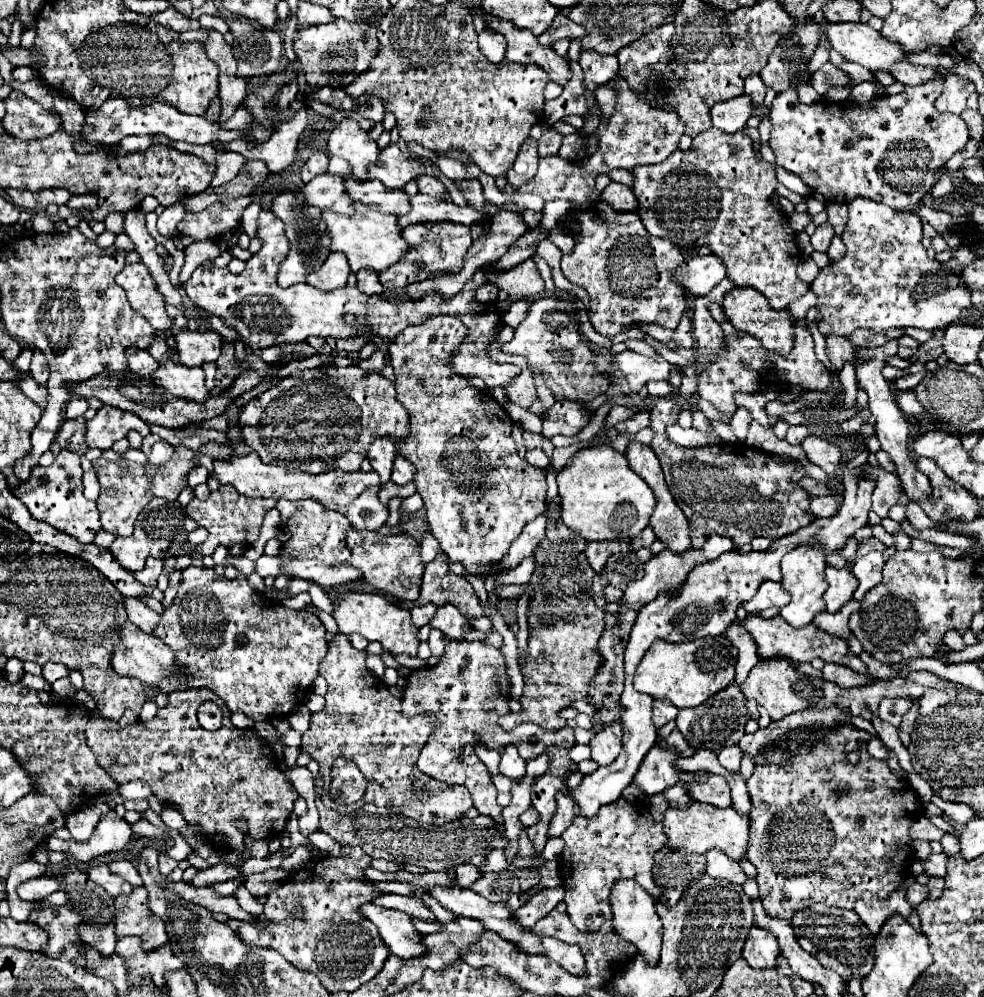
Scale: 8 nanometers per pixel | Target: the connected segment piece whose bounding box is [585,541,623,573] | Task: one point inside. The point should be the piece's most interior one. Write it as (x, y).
(597, 553)

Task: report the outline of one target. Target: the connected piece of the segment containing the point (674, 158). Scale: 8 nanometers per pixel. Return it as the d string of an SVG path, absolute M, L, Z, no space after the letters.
M711 127L703 135L697 135L687 151L677 149L659 165L635 167L633 175L633 191L639 199L637 213L649 235L669 239L683 251L683 255L687 255L687 251L691 249L707 245L713 255L723 259L727 277L735 285L761 291L775 311L785 309L787 303L809 291L809 285L803 283L795 273L799 263L795 231L789 227L787 215L783 215L769 203L769 197L775 193L777 185L775 169L771 163L755 161L753 141L747 133L737 131L731 135L721 135L721 131L715 131L715 127Z

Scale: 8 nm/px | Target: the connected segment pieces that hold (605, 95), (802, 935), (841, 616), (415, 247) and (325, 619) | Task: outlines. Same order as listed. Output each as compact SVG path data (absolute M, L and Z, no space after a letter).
M603 85L595 93L597 93L599 107L603 107L603 113L611 115L611 111L615 109L615 93L609 91L609 87L603 87Z
M803 907L791 919L793 933L795 933L799 945L807 953L815 955L823 967L837 971L845 981L849 981L851 977L861 979L873 967L873 955L871 955L873 935L871 935L871 931L867 931L867 927L863 927L863 921L859 919L859 915L855 911L829 907L829 915L831 915L833 923L831 925L819 925L823 915L813 911L811 907Z
M849 599L837 613L817 613L815 619L813 619L813 625L827 631L829 635L835 635L835 637L841 637L841 639L847 639L849 637L849 627L847 627L847 621L849 621L849 615L853 611L859 609L859 601L857 599Z
M415 223L415 225L407 225L401 231L401 237L407 239L409 243L409 251L407 251L407 259L401 259L399 263L391 265L387 271L379 273L379 281L383 287L387 289L397 289L397 287L405 287L409 283L415 281L425 281L431 279L435 275L441 273L455 273L463 269L463 259L467 249L471 247L471 233L467 225L461 223Z
M309 605L309 607L305 607L303 609L305 613L313 613L313 615L317 615L319 619L325 624L325 628L327 631L336 634L339 632L337 623L333 617L327 613L327 611L323 611L323 609L317 609L315 605Z

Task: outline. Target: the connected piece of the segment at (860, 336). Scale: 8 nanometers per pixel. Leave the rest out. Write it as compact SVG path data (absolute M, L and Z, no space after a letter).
M893 329L893 331L897 331L897 335L887 333L887 337L885 337L885 333L853 331L853 333L851 333L851 337L849 337L849 341L851 341L855 347L879 347L879 345L883 345L883 343L887 343L887 341L895 339L895 337L901 337L901 333L903 333L901 329Z

